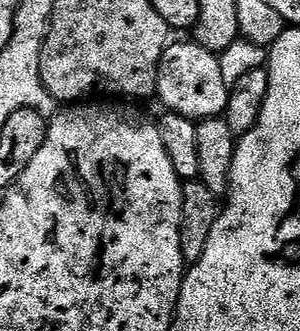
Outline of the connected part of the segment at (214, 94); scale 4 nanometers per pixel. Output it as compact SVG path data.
M194 42L168 43L161 54L155 91L166 111L176 112L196 122L222 117L227 110L229 85L225 78L221 78L218 55Z

